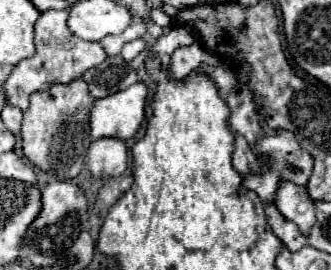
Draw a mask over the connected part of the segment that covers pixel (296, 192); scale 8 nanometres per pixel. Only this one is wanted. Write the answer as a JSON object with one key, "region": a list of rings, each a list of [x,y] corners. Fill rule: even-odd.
{"region":[[[283,182],[277,190],[275,206],[287,220],[295,222],[301,228],[301,232],[309,232],[311,226],[315,224],[313,200],[309,198],[305,186]]]}

